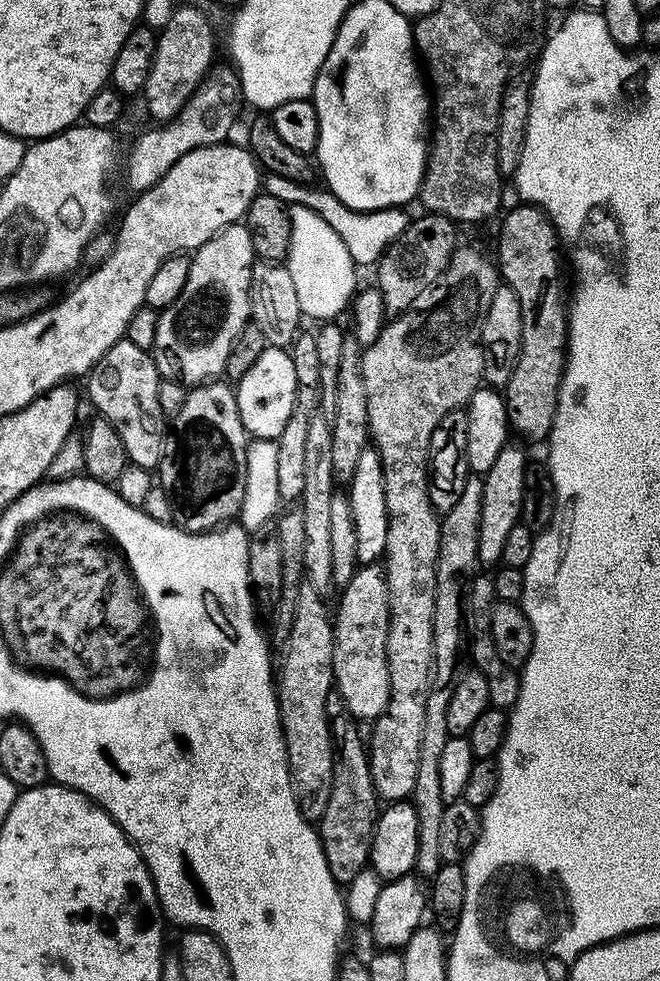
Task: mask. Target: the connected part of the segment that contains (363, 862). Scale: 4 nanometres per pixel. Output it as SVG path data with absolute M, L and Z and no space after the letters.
M334 690L326 698L328 728L332 732L334 754L334 782L330 786L330 802L326 814L318 821L320 845L336 883L346 886L369 867L368 855L378 815L378 797L374 778L370 778L370 762L366 740L358 736L356 717L348 712L346 702Z

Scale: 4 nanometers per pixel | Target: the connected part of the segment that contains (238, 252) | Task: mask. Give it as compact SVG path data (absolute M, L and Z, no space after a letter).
M237 222L229 228L224 228L218 235L196 249L191 257L190 274L186 278L186 286L182 286L182 294L178 294L178 298L174 298L170 306L159 309L158 312L154 346L150 351L160 377L185 386L199 386L225 375L224 367L230 358L230 350L240 331L250 323L252 266L257 260L249 225L244 222Z

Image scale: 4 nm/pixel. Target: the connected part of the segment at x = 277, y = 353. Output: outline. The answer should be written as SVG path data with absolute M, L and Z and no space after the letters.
M265 348L262 354L258 354L258 362L254 362L254 366L250 366L250 370L246 370L244 377L235 385L234 391L238 414L249 437L276 441L282 430L286 430L290 410L294 410L296 375L291 355L282 348Z

